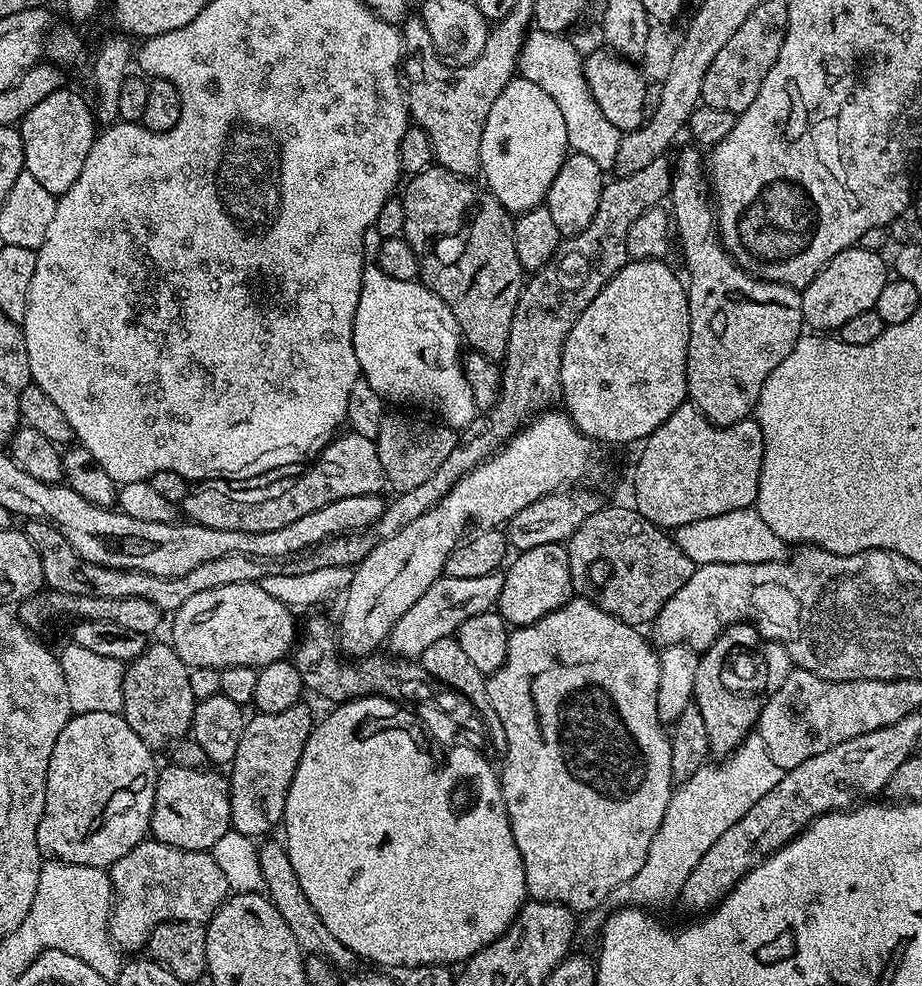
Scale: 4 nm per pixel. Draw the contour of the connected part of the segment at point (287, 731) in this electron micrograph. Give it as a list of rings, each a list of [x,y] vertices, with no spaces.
[[[295,704],[290,710],[281,710],[278,714],[261,712],[245,723],[242,739],[238,741],[238,754],[234,754],[228,776],[231,831],[264,838],[281,827],[290,782],[294,782],[298,762],[314,727],[312,712],[306,704]]]

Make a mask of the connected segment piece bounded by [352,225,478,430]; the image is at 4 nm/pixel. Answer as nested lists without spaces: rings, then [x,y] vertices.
[[[375,225],[367,227],[363,234],[365,265],[352,335],[361,375],[385,401],[400,402],[402,406],[406,402],[432,404],[436,406],[437,417],[443,423],[462,430],[478,415],[478,409],[462,365],[462,337],[457,319],[450,308],[424,284],[416,280],[392,278],[375,264],[383,239]]]

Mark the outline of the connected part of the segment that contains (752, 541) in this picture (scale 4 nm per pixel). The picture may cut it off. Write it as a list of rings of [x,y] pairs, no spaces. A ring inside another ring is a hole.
[[[755,507],[730,510],[726,514],[714,514],[714,518],[701,518],[698,522],[686,522],[686,526],[674,529],[677,546],[697,564],[757,564],[785,559],[786,541],[778,538],[756,512]]]

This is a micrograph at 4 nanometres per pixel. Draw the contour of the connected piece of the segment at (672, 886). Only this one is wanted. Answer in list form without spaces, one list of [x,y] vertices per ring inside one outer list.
[[[759,734],[747,736],[731,756],[723,757],[719,762],[706,762],[686,783],[679,785],[666,806],[666,818],[658,826],[658,834],[650,842],[650,854],[642,862],[642,870],[630,878],[614,894],[615,903],[620,906],[635,906],[645,910],[656,910],[659,904],[675,901],[680,895],[686,878],[702,862],[702,854],[750,810],[765,794],[770,794],[774,786],[784,777],[785,769],[770,758],[766,742]]]

